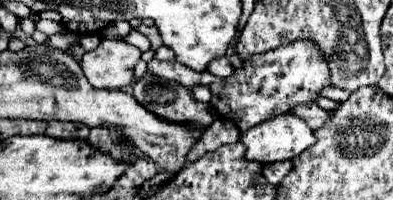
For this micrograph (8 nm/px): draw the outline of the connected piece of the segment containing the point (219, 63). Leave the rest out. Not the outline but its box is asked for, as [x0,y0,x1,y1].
[207,57,233,77]

